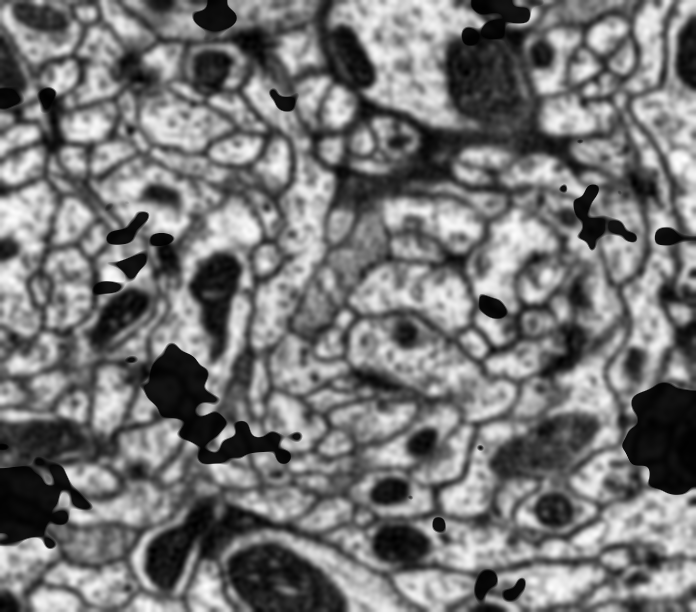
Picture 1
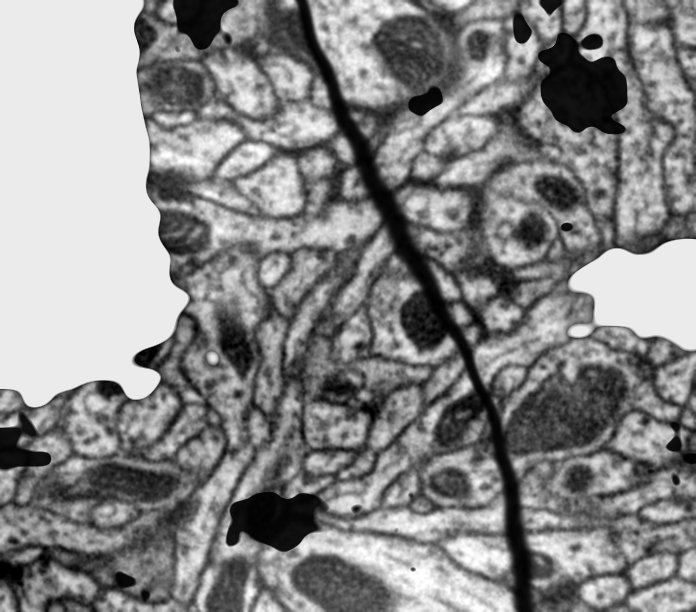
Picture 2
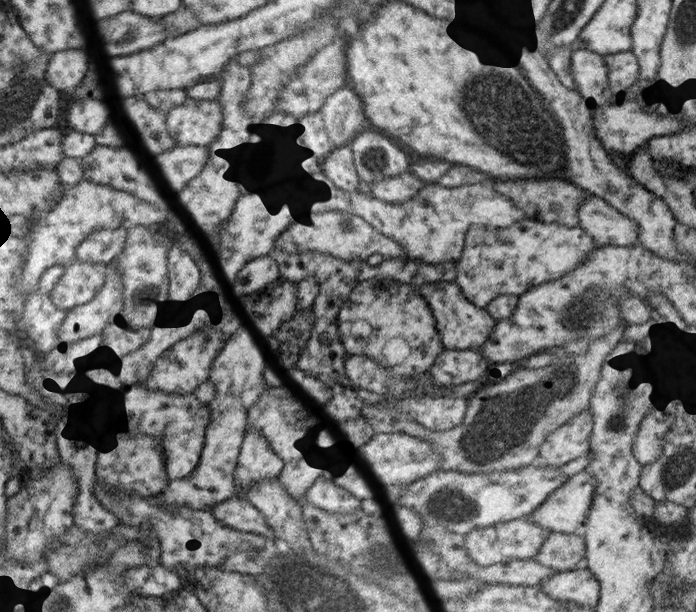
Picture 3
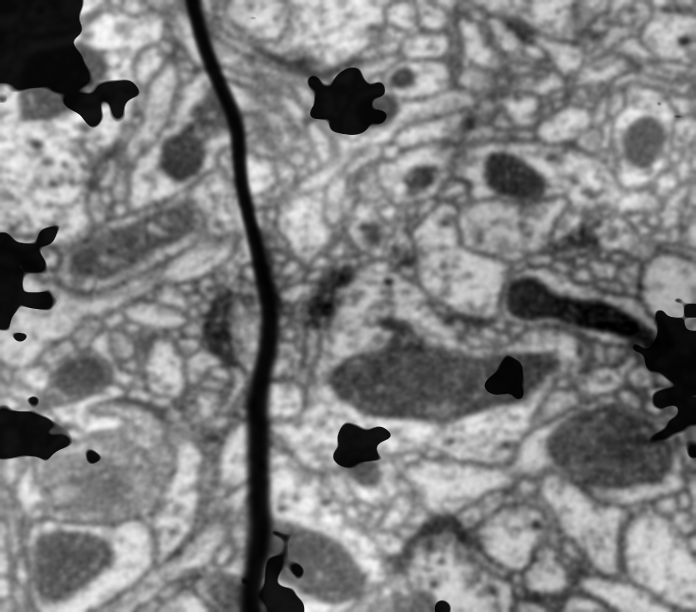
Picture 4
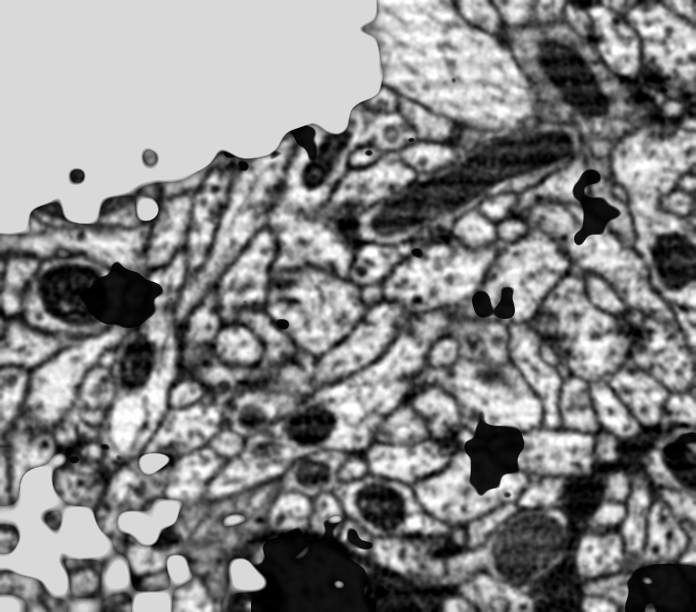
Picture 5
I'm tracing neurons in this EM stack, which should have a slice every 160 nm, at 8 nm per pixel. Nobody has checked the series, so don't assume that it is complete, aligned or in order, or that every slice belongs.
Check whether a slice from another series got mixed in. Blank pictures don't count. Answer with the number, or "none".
4

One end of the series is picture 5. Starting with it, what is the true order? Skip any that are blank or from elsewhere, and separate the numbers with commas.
5, 2, 1, 3

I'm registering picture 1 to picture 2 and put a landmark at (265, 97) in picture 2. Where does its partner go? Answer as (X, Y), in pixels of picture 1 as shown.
(286, 89)

